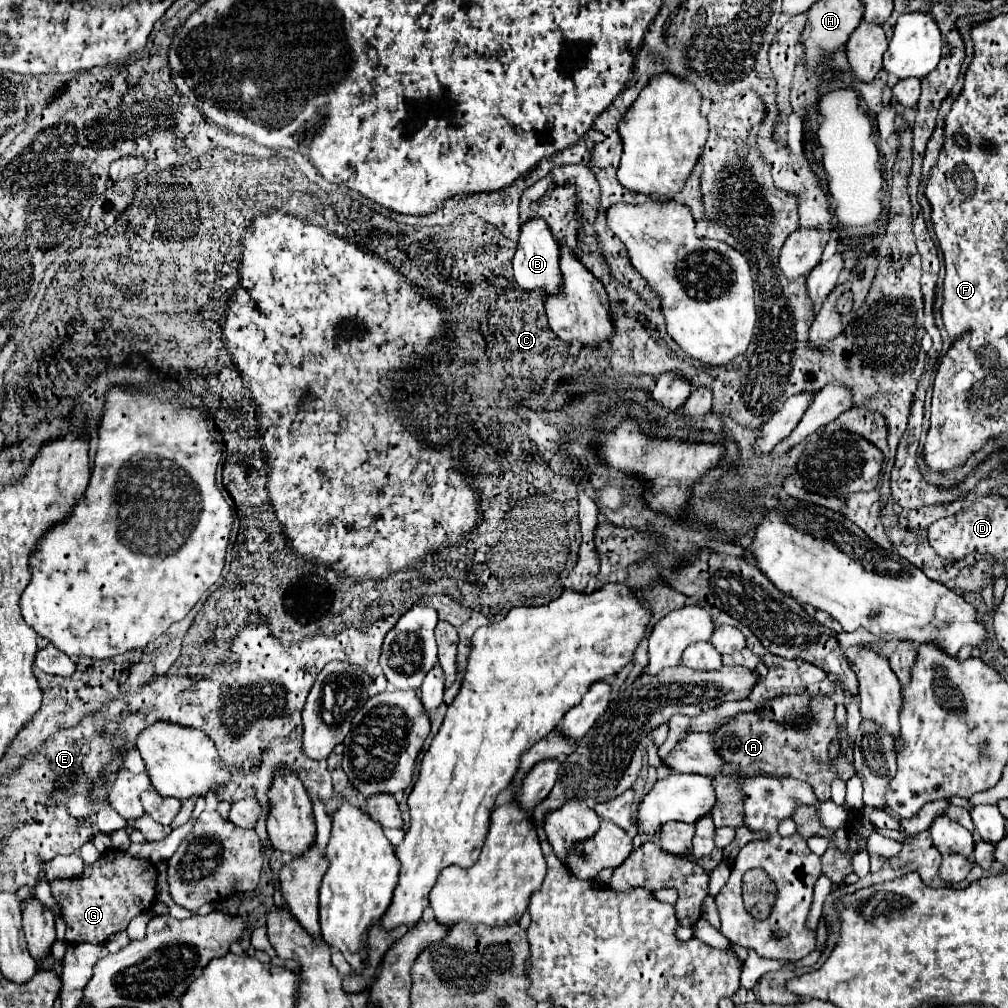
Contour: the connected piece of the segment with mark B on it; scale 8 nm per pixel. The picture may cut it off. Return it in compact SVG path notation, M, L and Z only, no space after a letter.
M532 217L520 225L518 249L512 263L514 263L514 279L522 289L528 291L540 289L542 293L548 295L558 291L558 287L562 287L562 279L558 271L558 243L554 241L548 223L542 217Z

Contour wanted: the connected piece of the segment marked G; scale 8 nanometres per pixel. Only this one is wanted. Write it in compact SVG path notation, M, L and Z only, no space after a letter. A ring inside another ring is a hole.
M108 849L92 865L84 865L84 873L76 881L50 881L52 895L62 909L66 921L66 943L102 945L110 935L124 931L132 917L148 911L156 899L156 865L136 859L124 851Z

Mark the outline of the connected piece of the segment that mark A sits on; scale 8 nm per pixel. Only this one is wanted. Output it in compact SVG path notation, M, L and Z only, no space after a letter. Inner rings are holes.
M814 695L810 699L810 717L814 719L808 727L800 727L798 723L778 723L766 715L742 713L738 711L734 717L726 717L710 735L714 737L714 747L724 761L722 773L714 779L714 789L718 795L718 807L714 807L714 825L724 827L742 827L744 811L742 811L742 795L738 789L738 777L760 775L790 775L802 781L808 781L818 797L818 801L830 799L830 783L834 779L848 781L856 775L852 763L848 763L844 751L836 757L828 755L830 743L838 737L838 725L834 721L836 703L826 695Z

